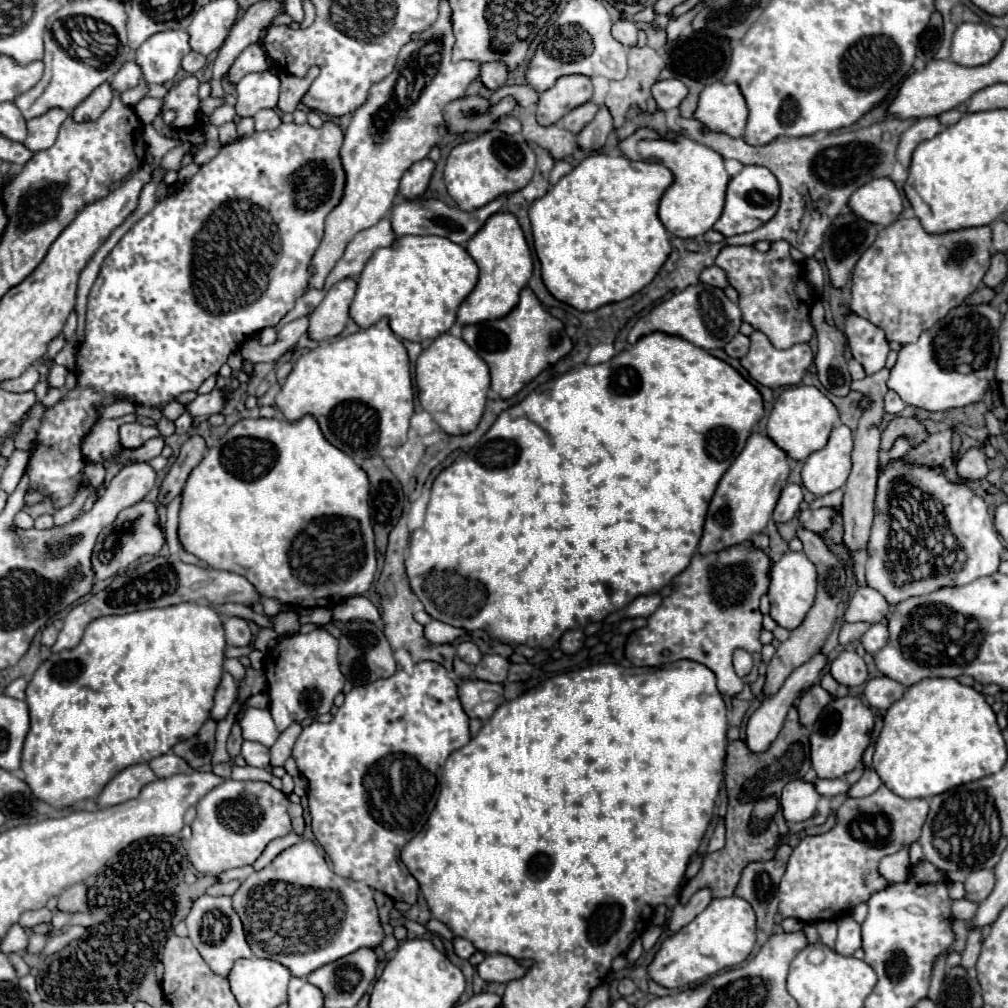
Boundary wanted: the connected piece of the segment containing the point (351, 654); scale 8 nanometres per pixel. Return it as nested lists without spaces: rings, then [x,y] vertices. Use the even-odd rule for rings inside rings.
[[[351,620],[341,626],[341,636],[339,636],[339,666],[343,676],[353,684],[353,686],[363,686],[369,682],[375,682],[379,678],[389,678],[397,666],[393,660],[393,652],[389,648],[389,642],[383,634],[383,630],[365,620]]]

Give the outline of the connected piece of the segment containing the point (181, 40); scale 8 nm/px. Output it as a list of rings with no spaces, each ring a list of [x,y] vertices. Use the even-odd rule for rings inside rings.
[[[167,30],[145,40],[141,50],[135,52],[135,58],[149,84],[165,84],[175,78],[181,68],[181,58],[189,50],[189,34],[185,30]]]

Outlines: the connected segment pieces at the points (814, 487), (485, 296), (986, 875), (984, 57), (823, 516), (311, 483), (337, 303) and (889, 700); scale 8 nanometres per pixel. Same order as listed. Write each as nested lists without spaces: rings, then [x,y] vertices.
[[[845,424],[833,428],[829,442],[823,450],[813,452],[801,470],[803,486],[815,496],[825,496],[845,486],[851,472],[853,436]]]
[[[509,212],[493,214],[493,218],[489,218],[489,222],[469,240],[467,252],[479,266],[479,282],[475,290],[459,306],[457,322],[461,326],[469,326],[469,324],[505,318],[517,306],[519,292],[527,286],[533,272],[531,252],[517,218]]]
[[[975,870],[973,874],[967,876],[967,880],[963,884],[965,884],[965,892],[967,892],[965,898],[971,902],[981,902],[991,894],[991,890],[995,886],[995,878],[993,878],[991,870]]]
[[[961,24],[953,34],[951,60],[961,66],[983,66],[1001,50],[1001,38],[993,26]]]
[[[819,508],[819,510],[803,510],[799,520],[801,520],[803,528],[809,528],[809,530],[813,530],[817,534],[823,534],[823,532],[827,532],[831,528],[833,516],[835,516],[835,510]]]
[[[305,414],[297,422],[289,422],[287,418],[255,418],[255,420],[239,420],[229,432],[207,450],[205,458],[187,478],[183,488],[183,502],[179,512],[179,540],[187,552],[195,554],[199,560],[207,562],[211,568],[229,570],[245,576],[265,598],[277,598],[283,604],[291,604],[297,608],[333,608],[341,600],[349,596],[359,596],[369,590],[375,578],[377,562],[375,562],[375,544],[373,544],[373,528],[369,520],[369,480],[367,474],[353,462],[353,458],[333,444],[329,444],[311,414]]]
[[[343,278],[335,282],[317,310],[309,316],[309,336],[313,340],[339,336],[349,320],[349,306],[353,302],[357,278]]]
[[[887,676],[873,678],[865,684],[865,700],[869,706],[885,712],[891,704],[895,704],[903,696],[903,686]]]

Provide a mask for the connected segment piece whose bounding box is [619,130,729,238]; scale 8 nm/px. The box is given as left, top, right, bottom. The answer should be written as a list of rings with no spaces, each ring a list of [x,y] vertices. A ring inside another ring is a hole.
[[[637,130],[633,138],[625,138],[625,142],[621,142],[619,150],[631,160],[653,160],[665,164],[673,172],[675,182],[663,194],[659,204],[659,218],[671,234],[679,238],[695,238],[713,228],[723,212],[725,188],[729,184],[729,174],[723,168],[723,158],[715,150],[711,150],[709,146],[701,146],[687,136],[675,140],[657,138],[653,130]]]

